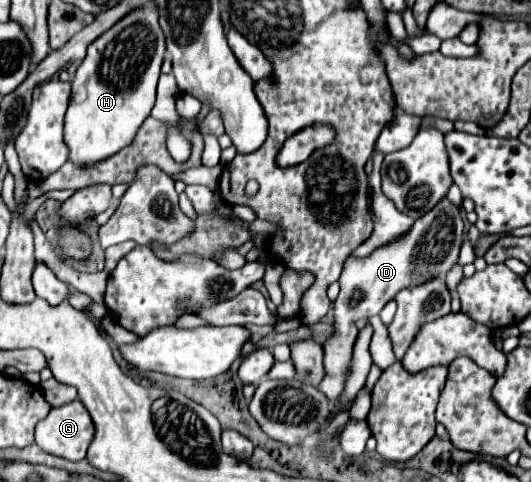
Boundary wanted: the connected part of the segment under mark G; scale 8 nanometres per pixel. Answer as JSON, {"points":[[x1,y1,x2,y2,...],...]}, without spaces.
{"points":[[76,399,52,407,48,417,36,425,36,445,50,455,80,461,86,457,92,433,92,419,86,407]]}

